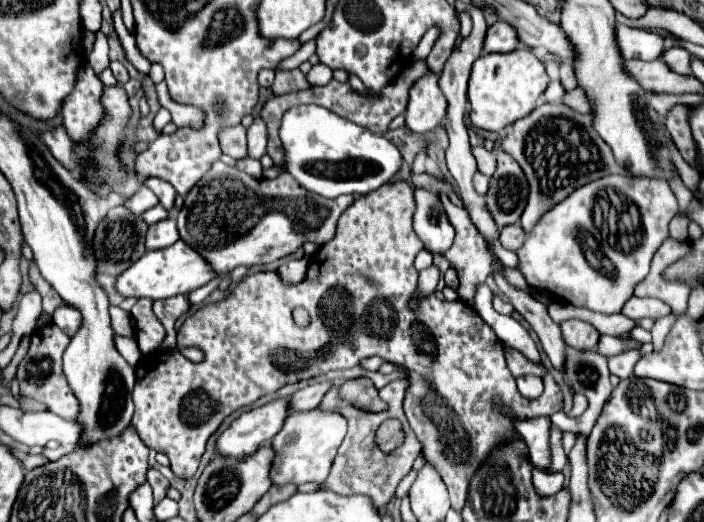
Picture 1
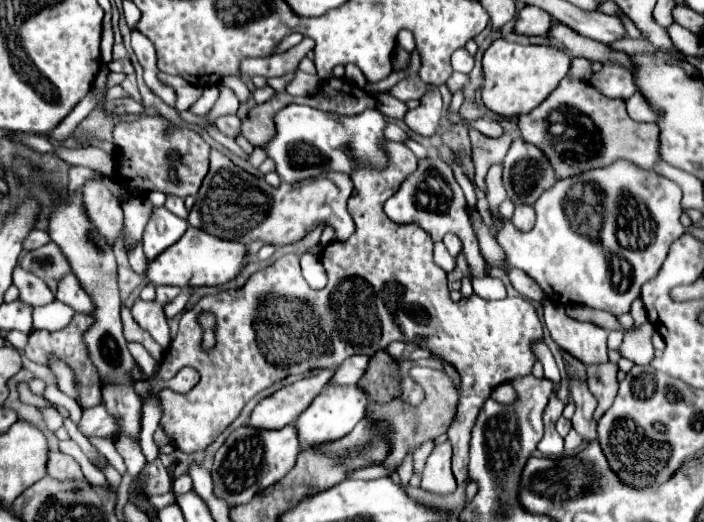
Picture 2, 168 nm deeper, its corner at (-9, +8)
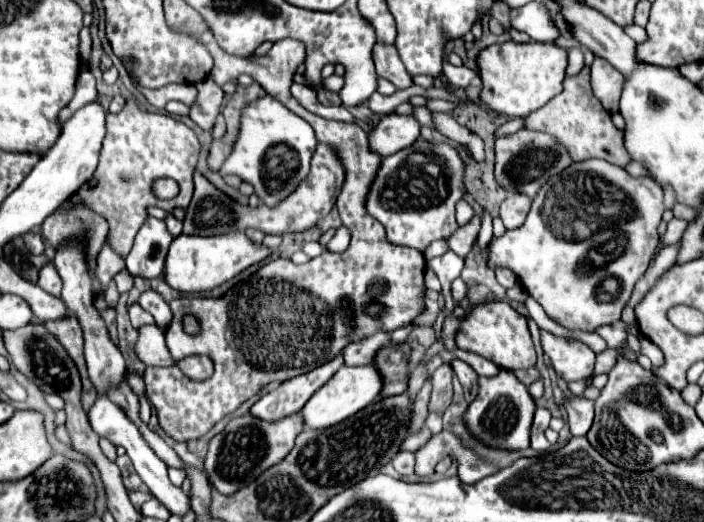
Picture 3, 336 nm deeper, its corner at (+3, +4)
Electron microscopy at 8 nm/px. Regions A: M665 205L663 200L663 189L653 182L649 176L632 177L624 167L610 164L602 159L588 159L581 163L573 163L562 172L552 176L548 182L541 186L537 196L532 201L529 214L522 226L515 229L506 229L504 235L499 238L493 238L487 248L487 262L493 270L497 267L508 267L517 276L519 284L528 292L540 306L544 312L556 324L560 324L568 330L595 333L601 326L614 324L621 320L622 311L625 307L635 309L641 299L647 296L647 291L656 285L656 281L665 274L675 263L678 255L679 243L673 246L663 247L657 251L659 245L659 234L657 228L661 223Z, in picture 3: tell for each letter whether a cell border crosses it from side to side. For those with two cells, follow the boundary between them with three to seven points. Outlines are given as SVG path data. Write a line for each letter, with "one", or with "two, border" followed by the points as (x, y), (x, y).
A: two, border (657, 251), (650, 258), (648, 266), (633, 285), (626, 303), (627, 306)

